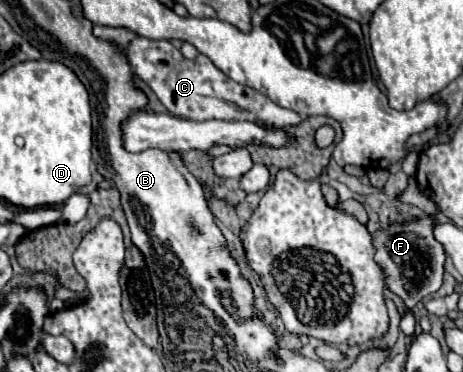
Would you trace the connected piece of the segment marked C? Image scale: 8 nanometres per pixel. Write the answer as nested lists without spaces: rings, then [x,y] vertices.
[[[136,37],[126,49],[128,61],[134,73],[158,95],[162,105],[170,115],[208,121],[208,119],[238,119],[238,121],[262,121],[274,127],[288,127],[302,121],[294,111],[278,107],[268,97],[252,87],[244,87],[230,77],[226,77],[208,57],[198,55],[194,61],[182,57],[182,53],[170,41],[154,41],[146,37]]]

